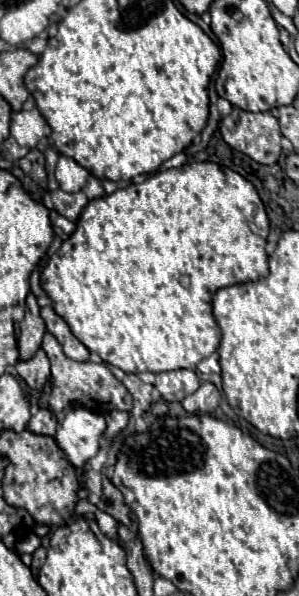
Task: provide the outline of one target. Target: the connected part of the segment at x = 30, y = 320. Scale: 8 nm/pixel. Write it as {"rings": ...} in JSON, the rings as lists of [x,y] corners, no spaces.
{"rings":[[[33,293],[27,295],[27,309],[21,321],[21,335],[19,335],[19,353],[23,359],[29,359],[43,341],[45,335],[45,321],[39,315],[41,307],[37,305],[37,297]]]}

